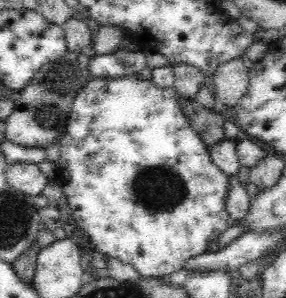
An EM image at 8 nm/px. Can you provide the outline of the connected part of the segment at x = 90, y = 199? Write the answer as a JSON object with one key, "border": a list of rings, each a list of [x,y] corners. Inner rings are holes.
{"border":[[[138,75],[120,78],[96,78],[78,90],[71,103],[69,120],[64,137],[57,144],[59,146],[59,160],[54,179],[67,197],[68,205],[74,215],[75,225],[97,251],[108,258],[118,259],[122,263],[130,264],[144,278],[166,279],[173,271],[180,270],[184,263],[200,253],[206,252],[206,245],[216,242],[218,235],[226,231],[230,225],[229,214],[224,205],[228,194],[228,175],[226,175],[208,155],[208,148],[196,130],[191,128],[187,117],[180,110],[176,102],[175,88],[164,89],[153,84],[152,81],[142,81]]]}

